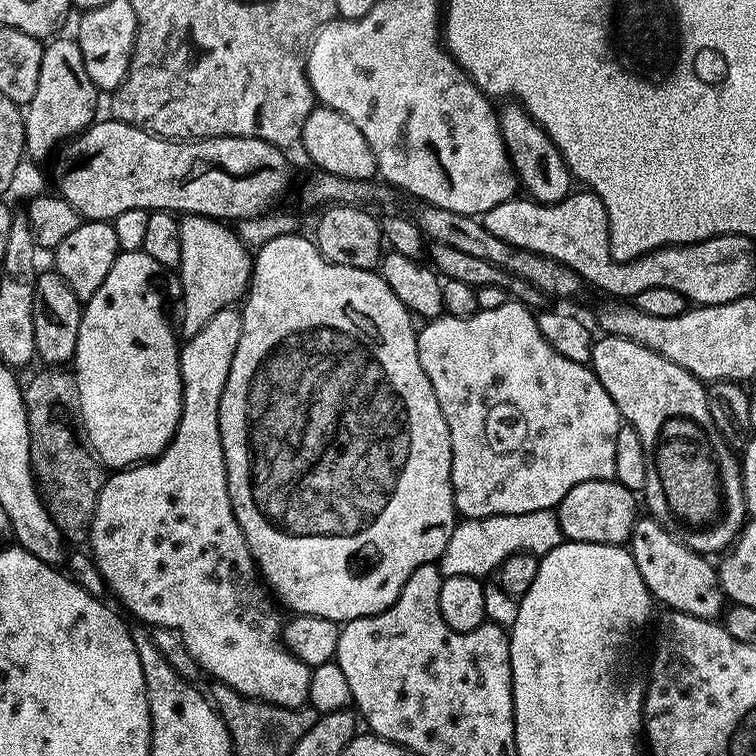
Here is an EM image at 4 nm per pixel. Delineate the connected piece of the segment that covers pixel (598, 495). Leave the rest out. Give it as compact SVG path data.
M593 478L578 482L570 489L566 498L555 509L556 517L565 541L577 540L591 544L619 544L629 543L632 527L638 519L636 513L637 497L626 486L622 486L615 478L601 480Z

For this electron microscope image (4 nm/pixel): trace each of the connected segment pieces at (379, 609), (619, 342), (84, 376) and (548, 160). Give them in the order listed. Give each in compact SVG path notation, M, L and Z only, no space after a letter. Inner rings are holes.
M303 234L282 236L274 238L273 241L262 245L254 256L252 266L252 283L248 286L246 299L242 304L242 315L240 317L240 337L238 344L232 354L230 370L224 383L224 389L220 395L220 409L218 410L218 422L220 423L220 441L222 442L222 454L224 455L224 473L228 479L228 497L232 503L232 513L240 527L240 533L244 536L244 541L248 543L248 550L252 555L252 562L256 565L263 583L268 584L276 591L276 596L288 608L293 608L293 613L302 616L320 616L323 620L333 622L343 622L362 618L363 616L380 616L397 599L401 599L402 593L409 583L412 575L417 575L416 568L420 568L428 559L432 552L442 554L450 542L452 532L458 523L458 513L454 494L452 493L452 447L450 446L450 430L446 426L446 418L442 418L442 406L438 406L438 398L434 394L434 386L430 386L430 378L426 378L426 370L422 370L422 362L418 358L418 346L416 337L418 335L417 325L414 317L408 308L390 290L390 286L385 282L379 271L366 268L351 268L350 266L338 266L332 264L320 253L319 248L311 239L308 240Z
M604 334L601 337L601 340L599 337L592 345L590 367L596 373L598 382L602 382L606 394L610 394L610 398L618 406L627 427L633 428L642 442L646 462L642 500L644 496L648 503L647 515L698 553L723 553L731 549L748 516L742 490L744 473L737 453L735 456L728 449L729 441L717 428L710 414L705 385L682 366L670 362L645 344L621 336Z
M142 250L136 252L117 251L114 262L103 273L104 281L92 292L92 297L86 300L80 314L80 325L78 326L78 336L76 338L76 352L70 361L70 367L76 371L74 376L74 388L76 384L76 404L80 407L80 424L84 427L84 432L88 435L86 444L94 453L97 461L105 469L123 470L131 468L141 462L147 462L160 455L168 443L172 440L172 435L176 432L176 427L180 421L180 411L182 410L182 398L184 397L184 383L180 377L180 348L176 336L172 333L172 328L168 325L168 320L164 317L164 300L160 297L160 292L156 289L156 275L162 272L160 264L150 258Z
M511 102L503 109L499 109L500 133L504 145L508 147L508 159L512 161L512 168L516 172L519 187L524 188L529 197L540 204L558 203L565 199L573 187L574 180L568 170L568 163L564 160L564 153L557 148L552 137L545 128L540 127L537 120L519 103Z

